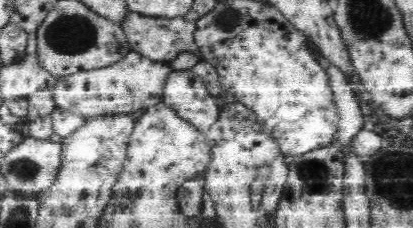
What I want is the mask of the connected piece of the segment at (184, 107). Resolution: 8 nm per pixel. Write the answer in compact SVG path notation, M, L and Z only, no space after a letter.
M170 70L165 79L162 96L168 105L187 121L207 132L220 112L215 98L205 88L205 83L190 70Z

